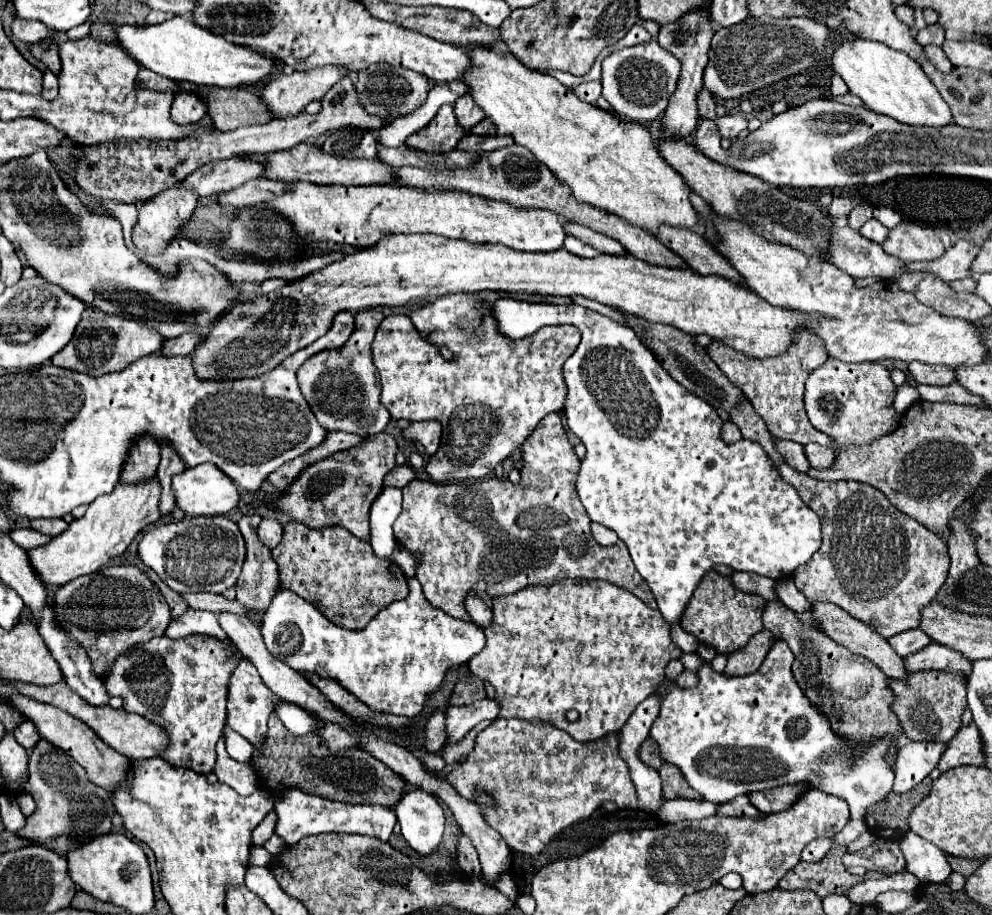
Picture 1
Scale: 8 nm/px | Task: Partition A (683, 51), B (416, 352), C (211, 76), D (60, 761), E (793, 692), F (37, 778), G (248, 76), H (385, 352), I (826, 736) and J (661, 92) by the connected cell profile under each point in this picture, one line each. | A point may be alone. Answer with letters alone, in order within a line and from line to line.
A
B H
C G
D F
E I
J

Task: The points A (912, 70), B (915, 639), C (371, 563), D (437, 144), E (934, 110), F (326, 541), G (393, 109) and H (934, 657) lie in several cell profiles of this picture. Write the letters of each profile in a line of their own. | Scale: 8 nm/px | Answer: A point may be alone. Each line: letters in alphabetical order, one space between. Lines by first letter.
A E
B
C F
D
G
H

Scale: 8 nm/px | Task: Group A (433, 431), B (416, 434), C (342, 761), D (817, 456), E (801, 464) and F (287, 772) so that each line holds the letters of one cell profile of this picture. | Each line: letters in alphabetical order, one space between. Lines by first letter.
A B
C F
D
E

